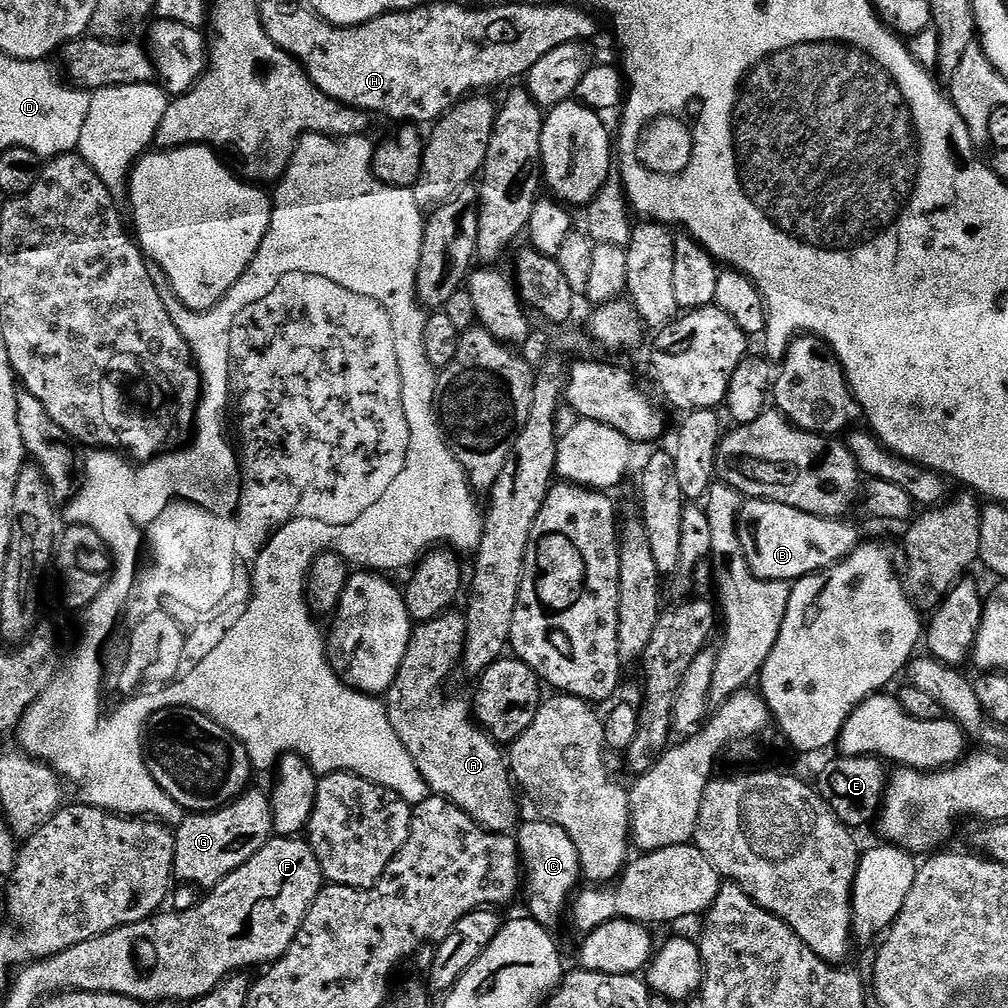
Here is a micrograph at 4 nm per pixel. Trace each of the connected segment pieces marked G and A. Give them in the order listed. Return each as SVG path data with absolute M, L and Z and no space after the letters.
M245 791L244 795L237 796L230 804L216 809L214 812L188 814L175 829L176 833L176 876L184 879L188 884L197 884L203 890L211 890L222 883L234 870L238 870L254 854L258 854L273 839L275 826L272 802L267 791Z
M449 610L437 620L428 620L415 625L412 641L404 659L404 665L396 676L396 683L388 689L388 717L390 726L394 726L394 734L406 746L410 758L418 766L422 778L428 783L435 795L442 796L452 804L457 804L470 819L475 820L489 832L512 834L521 823L520 804L516 801L517 789L514 787L509 761L502 753L501 745L481 725L477 724L473 709L464 700L444 693L444 683L452 676L455 668L461 667L468 633L468 617Z

